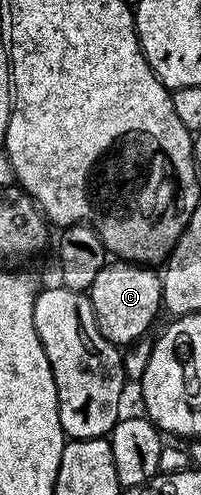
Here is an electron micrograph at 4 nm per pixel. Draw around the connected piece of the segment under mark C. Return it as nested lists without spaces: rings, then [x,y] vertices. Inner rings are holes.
[[[117,259],[106,263],[103,271],[95,275],[95,283],[91,283],[87,292],[99,331],[118,347],[128,347],[134,341],[142,340],[152,327],[157,312],[161,313],[163,309],[162,274],[156,268],[131,261]]]

